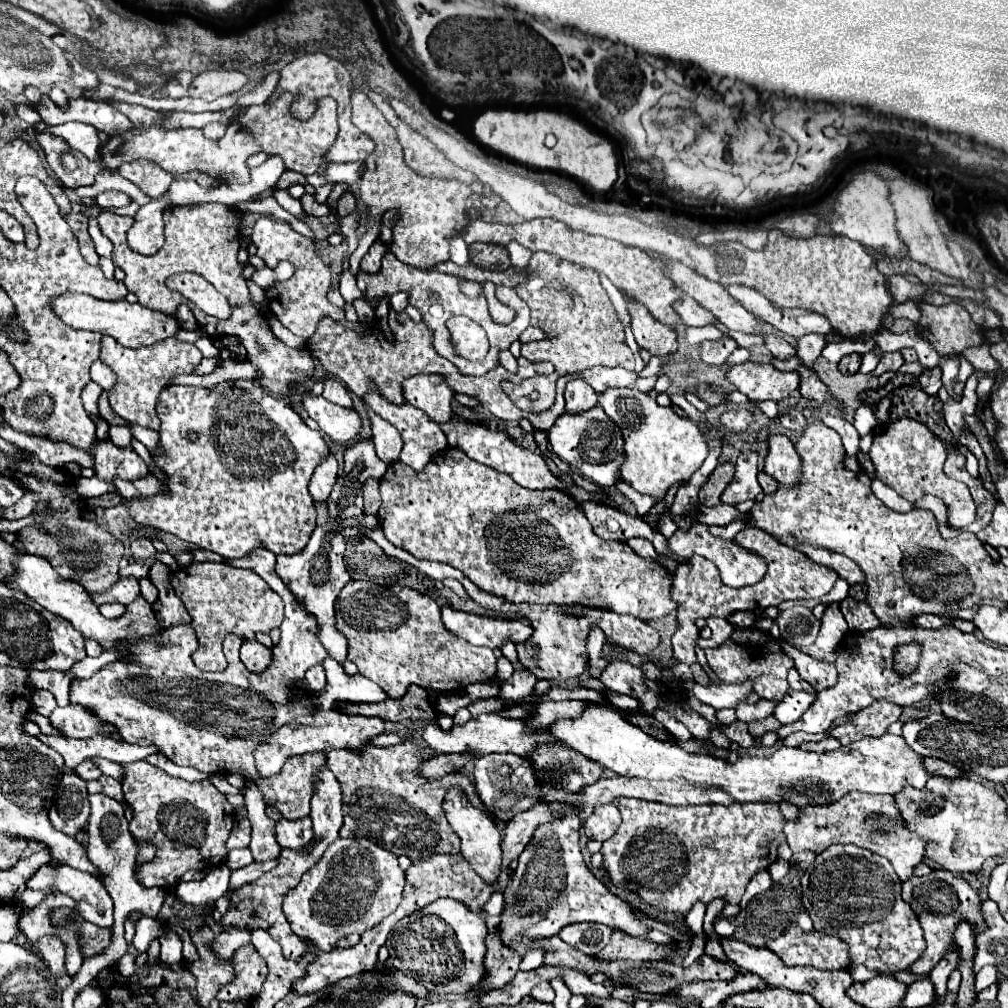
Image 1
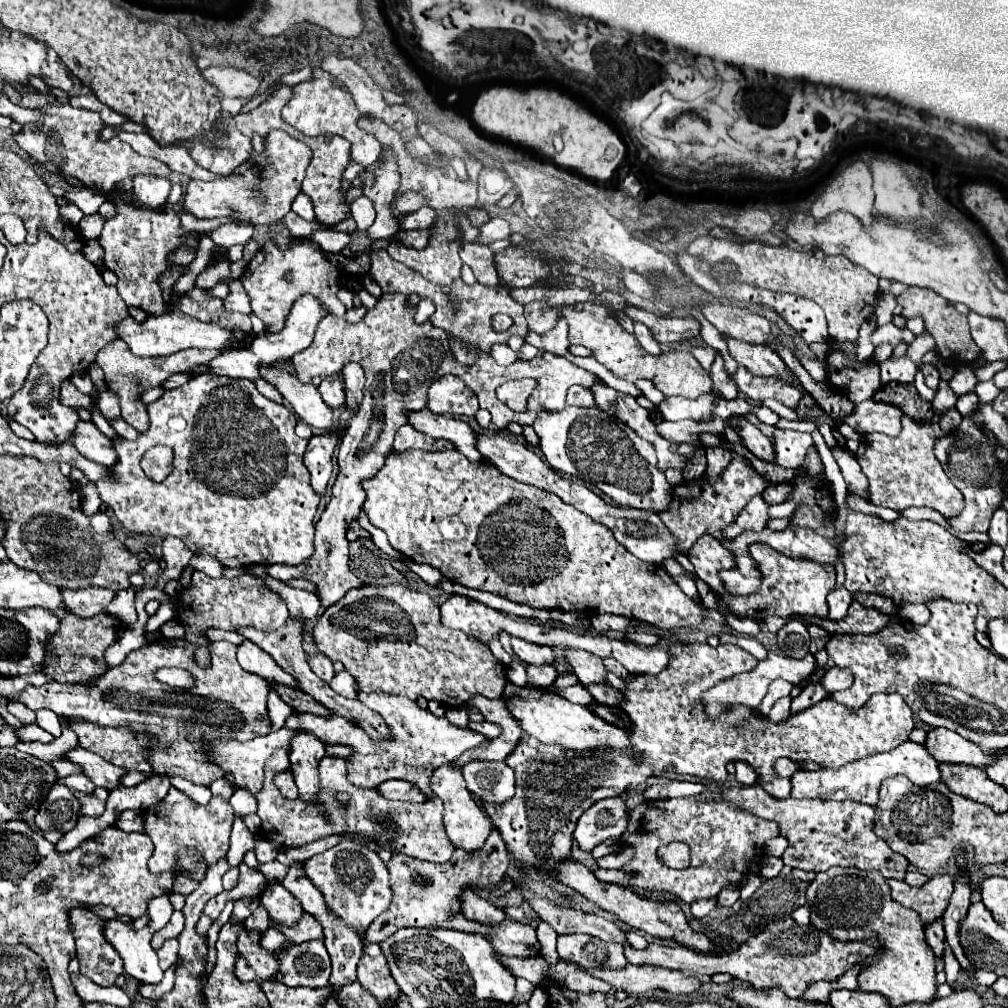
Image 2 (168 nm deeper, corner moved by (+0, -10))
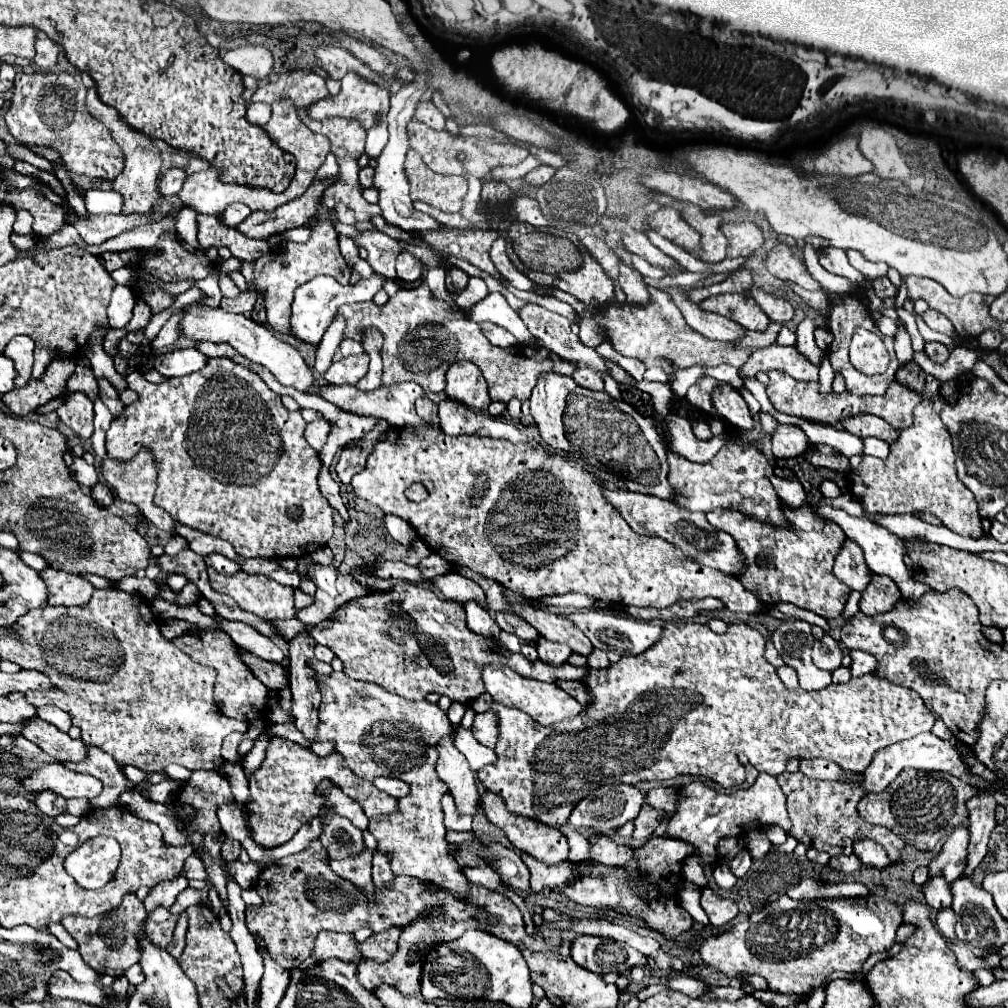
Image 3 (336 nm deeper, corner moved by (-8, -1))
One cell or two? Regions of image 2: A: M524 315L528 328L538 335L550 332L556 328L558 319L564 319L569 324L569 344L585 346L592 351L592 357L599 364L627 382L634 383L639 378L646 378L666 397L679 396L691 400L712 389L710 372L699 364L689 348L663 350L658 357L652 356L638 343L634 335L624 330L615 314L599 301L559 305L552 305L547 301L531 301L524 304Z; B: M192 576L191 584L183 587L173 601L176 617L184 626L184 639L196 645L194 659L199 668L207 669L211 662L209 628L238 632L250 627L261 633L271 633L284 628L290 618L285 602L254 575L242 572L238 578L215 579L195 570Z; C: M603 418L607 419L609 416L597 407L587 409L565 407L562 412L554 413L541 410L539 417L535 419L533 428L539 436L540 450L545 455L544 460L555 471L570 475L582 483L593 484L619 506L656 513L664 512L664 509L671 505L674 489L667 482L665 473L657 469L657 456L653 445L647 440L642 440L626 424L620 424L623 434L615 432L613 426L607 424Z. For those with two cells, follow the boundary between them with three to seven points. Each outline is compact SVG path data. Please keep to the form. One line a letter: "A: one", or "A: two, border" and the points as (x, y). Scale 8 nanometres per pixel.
A: one
B: one
C: one

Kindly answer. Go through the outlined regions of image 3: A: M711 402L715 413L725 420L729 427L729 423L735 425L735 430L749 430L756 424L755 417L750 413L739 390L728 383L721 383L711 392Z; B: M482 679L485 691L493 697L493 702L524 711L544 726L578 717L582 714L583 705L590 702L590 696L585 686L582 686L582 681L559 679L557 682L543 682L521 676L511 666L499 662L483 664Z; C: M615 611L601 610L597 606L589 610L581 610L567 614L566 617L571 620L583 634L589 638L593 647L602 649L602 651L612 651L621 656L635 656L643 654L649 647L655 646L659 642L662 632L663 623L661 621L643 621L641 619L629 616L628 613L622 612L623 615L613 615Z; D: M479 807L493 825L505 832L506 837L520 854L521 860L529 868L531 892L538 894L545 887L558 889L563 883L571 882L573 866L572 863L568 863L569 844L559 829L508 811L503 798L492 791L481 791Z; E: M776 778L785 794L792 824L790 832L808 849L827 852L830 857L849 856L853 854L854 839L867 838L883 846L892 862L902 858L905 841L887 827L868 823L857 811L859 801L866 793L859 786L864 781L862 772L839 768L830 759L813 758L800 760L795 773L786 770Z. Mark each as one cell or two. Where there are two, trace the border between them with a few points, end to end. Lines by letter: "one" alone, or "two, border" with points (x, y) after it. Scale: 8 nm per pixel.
A: one
B: two, border (555, 683), (569, 694), (582, 705)
C: one
D: two, border (519, 853), (521, 851), (527, 852), (539, 861), (549, 864), (567, 863)
E: two, border (799, 770), (811, 778), (849, 782), (858, 785)

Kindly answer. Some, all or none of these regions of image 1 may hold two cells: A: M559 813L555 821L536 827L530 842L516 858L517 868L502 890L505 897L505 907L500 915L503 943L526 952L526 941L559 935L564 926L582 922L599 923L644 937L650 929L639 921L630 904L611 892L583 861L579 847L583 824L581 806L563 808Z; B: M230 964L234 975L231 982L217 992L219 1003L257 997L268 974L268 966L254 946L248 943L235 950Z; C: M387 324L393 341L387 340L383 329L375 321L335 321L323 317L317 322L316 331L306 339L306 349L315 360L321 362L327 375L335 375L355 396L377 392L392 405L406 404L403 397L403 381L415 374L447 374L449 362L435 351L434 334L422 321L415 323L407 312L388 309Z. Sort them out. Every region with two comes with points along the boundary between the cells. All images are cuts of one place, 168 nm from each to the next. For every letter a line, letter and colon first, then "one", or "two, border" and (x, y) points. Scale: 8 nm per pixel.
A: one
B: one
C: one

